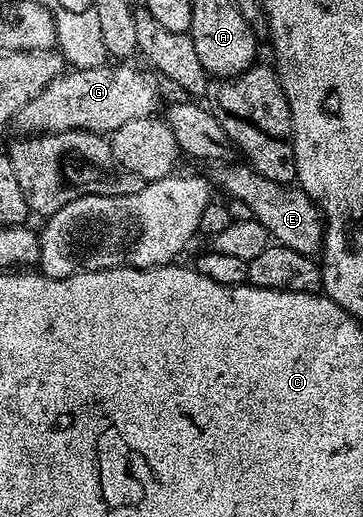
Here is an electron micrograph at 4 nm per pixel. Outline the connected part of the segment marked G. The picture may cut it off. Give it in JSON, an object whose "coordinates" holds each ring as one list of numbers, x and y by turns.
{"coordinates":[[123,62,119,68,104,66,95,69,67,70,58,76,37,98,33,98,19,111,17,124,24,128,27,134,42,134,45,132,68,132,81,130,88,134,110,134,125,126,125,122,133,122,133,118,150,116,156,111,155,103,160,103,161,97,156,88,156,81,145,73,130,68,130,63]]}

